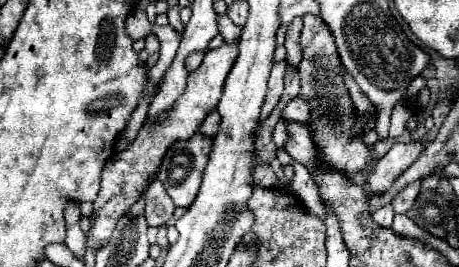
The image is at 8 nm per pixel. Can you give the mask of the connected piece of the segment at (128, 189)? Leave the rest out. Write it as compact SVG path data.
M222 44L218 50L206 50L206 56L204 56L200 68L190 72L184 94L178 98L178 102L174 102L174 110L170 114L166 114L166 118L158 118L158 122L146 120L146 124L138 132L136 140L126 150L116 152L116 156L112 156L104 164L100 192L94 200L94 210L90 216L90 230L86 232L88 248L98 250L108 242L120 214L124 214L130 208L130 202L134 202L134 198L138 198L138 190L142 190L142 182L146 182L146 174L156 174L156 170L162 162L162 156L166 154L166 148L170 144L174 144L176 140L186 140L198 132L198 126L204 120L204 116L216 108L216 104L222 96L224 80L232 68L236 56L238 56L236 44Z

